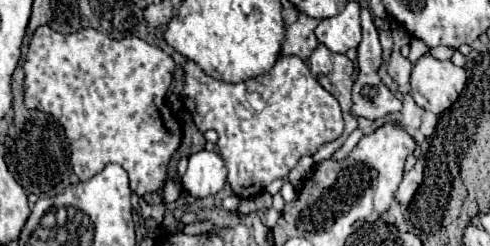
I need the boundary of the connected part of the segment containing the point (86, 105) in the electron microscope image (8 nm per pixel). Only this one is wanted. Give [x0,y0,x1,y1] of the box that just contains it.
[23,26,183,196]

